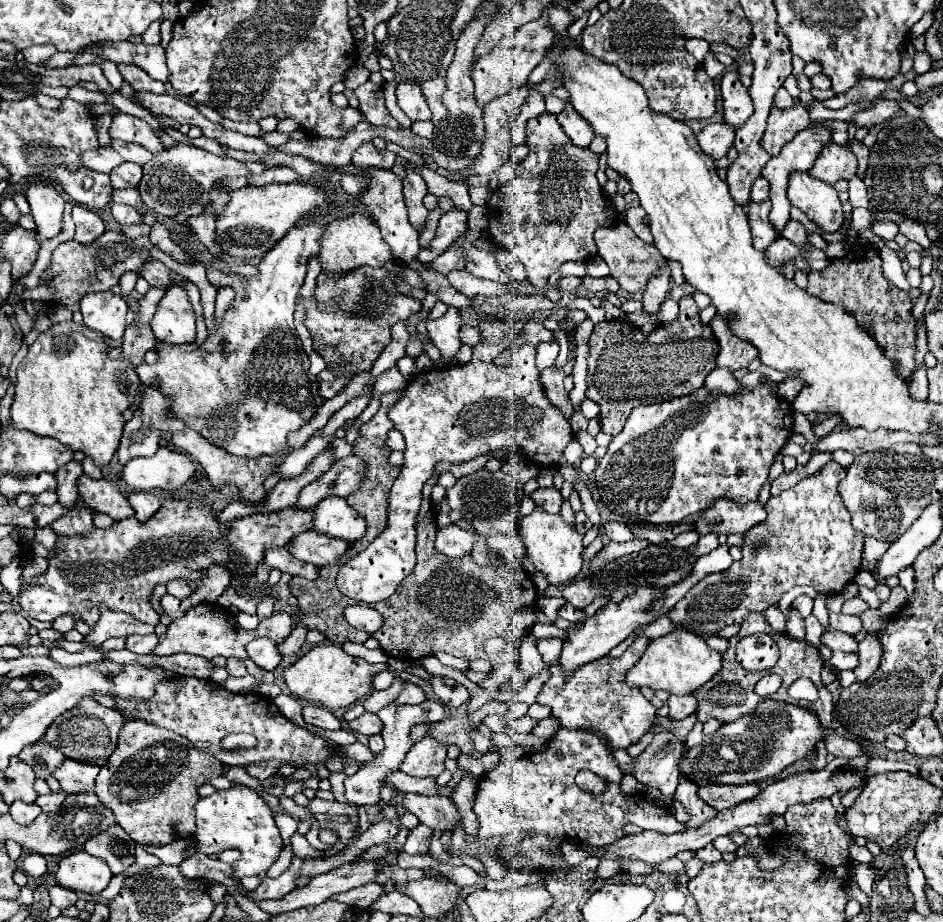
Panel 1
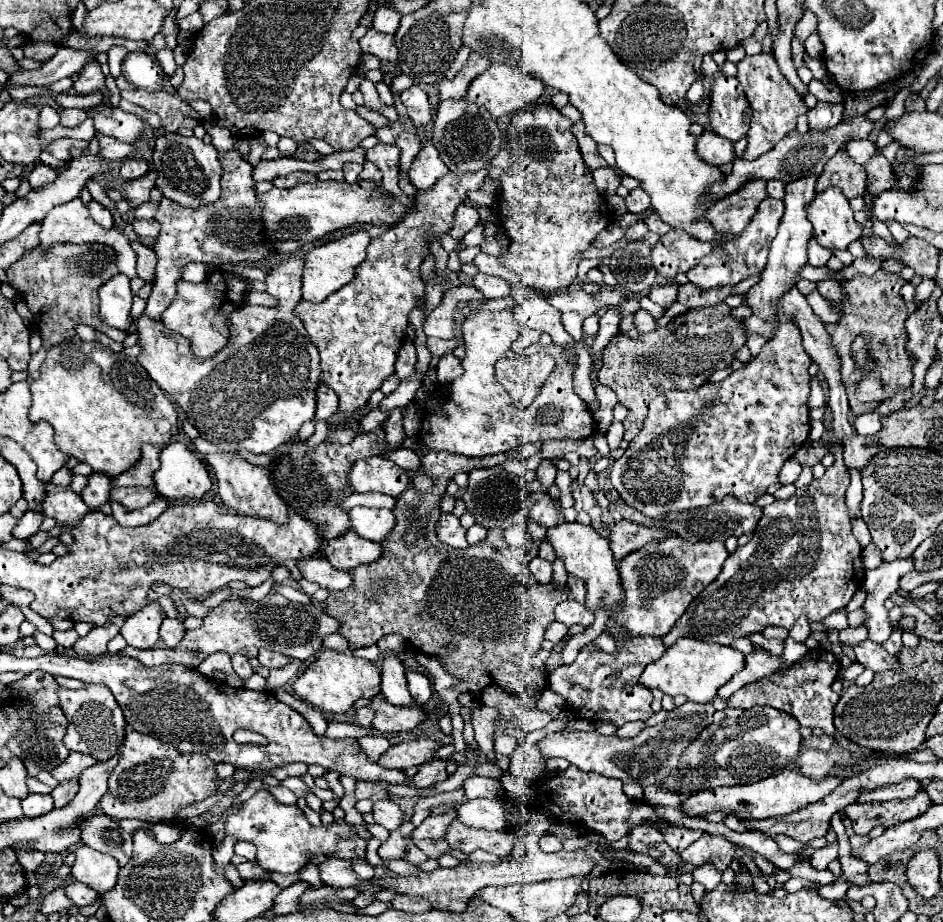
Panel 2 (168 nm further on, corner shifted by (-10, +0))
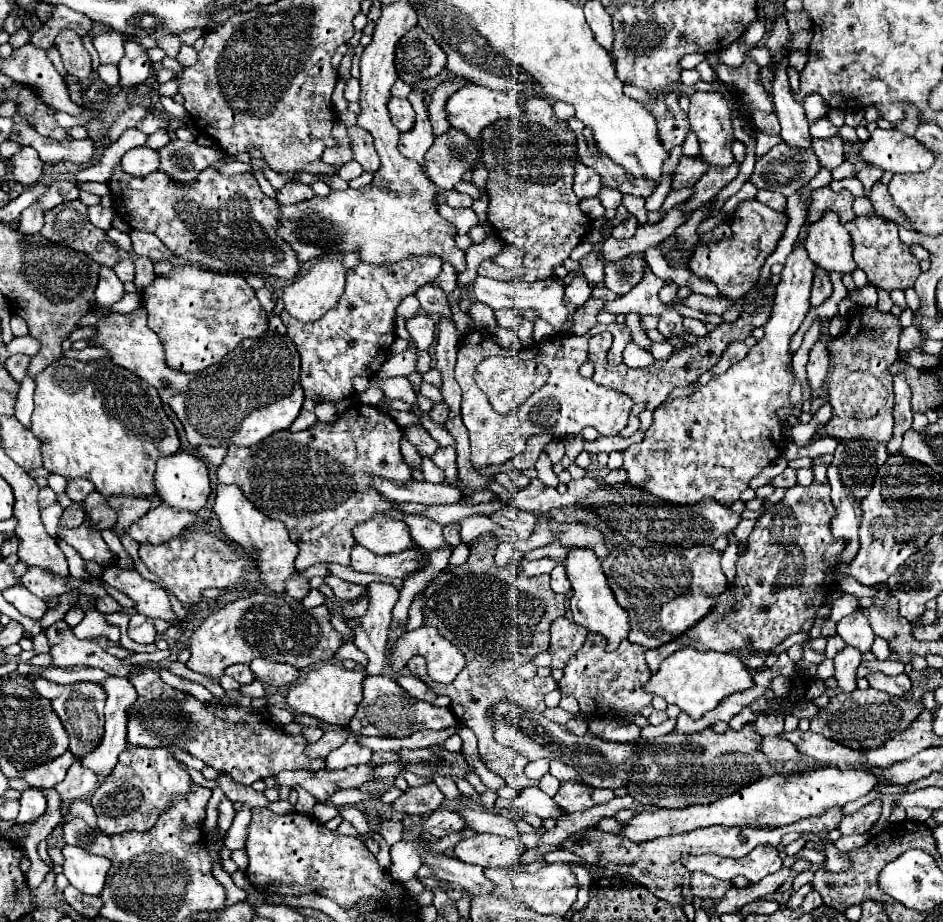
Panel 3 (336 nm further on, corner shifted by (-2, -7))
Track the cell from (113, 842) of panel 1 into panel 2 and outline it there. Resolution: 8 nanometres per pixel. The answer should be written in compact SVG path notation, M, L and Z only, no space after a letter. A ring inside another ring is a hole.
M98 814L80 824L82 840L86 846L110 854L120 866L126 866L132 858L132 834L124 832L112 818Z

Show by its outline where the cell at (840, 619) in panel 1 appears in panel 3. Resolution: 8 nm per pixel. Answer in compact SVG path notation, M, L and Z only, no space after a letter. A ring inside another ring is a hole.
M846 647L834 657L834 679L842 691L850 693L856 689L856 667L860 665L860 661L862 653L854 647Z

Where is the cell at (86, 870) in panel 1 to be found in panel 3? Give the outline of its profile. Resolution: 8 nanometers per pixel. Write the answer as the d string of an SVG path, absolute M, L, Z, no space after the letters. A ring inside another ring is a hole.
M66 845L62 849L64 855L64 875L68 877L70 885L78 891L88 895L98 895L104 887L106 873L110 869L110 861L100 855L92 855L80 847Z

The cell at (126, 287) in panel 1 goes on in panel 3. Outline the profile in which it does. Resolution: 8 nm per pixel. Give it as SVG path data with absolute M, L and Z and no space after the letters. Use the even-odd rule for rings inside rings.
M78 199L76 201L68 201L68 203L62 203L58 205L56 209L52 211L46 211L44 213L46 217L46 223L42 227L42 235L54 243L60 243L60 245L66 245L70 249L76 249L76 251L82 251L86 255L90 255L96 263L100 265L106 265L106 267L114 267L114 263L118 263L120 259L120 249L108 241L106 233L100 231L98 227L94 227L88 219L88 207L84 203L80 203Z

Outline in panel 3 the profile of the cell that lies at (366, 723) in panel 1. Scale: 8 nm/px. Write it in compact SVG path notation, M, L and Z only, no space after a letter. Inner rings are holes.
M388 675L378 677L366 677L364 679L364 699L354 715L354 719L348 723L348 727L364 737L408 737L416 731L438 731L456 725L456 717L452 715L450 707L436 707L426 701L412 699L394 679Z

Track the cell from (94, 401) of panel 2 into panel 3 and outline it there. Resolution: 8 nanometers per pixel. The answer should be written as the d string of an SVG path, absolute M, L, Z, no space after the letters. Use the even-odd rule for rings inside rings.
M58 359L36 375L32 429L40 439L40 451L44 469L58 473L66 479L84 477L94 483L96 491L104 497L128 495L128 497L156 497L154 467L160 457L176 455L180 451L180 439L174 423L162 409L158 391L134 375L132 371L114 365L110 359L78 361Z

